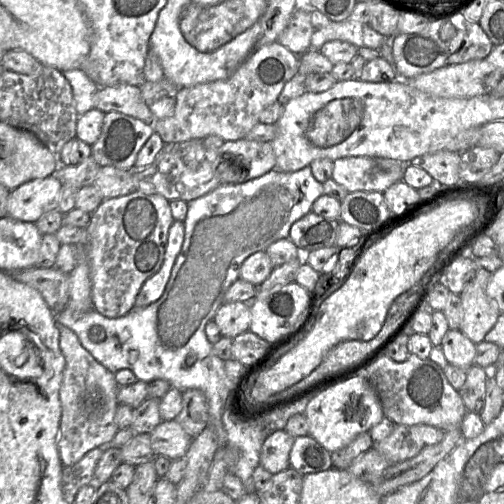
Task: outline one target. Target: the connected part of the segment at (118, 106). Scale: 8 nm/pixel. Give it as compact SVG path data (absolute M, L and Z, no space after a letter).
M127 84L100 87L95 95L95 108L103 113L115 111L144 122L155 120L142 100L140 88Z

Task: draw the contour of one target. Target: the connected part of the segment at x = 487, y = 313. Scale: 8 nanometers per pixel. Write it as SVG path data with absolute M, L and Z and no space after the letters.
M478 268L474 278L459 294L463 308L459 330L474 344L484 340L500 314L495 303L486 294L491 275L486 269Z

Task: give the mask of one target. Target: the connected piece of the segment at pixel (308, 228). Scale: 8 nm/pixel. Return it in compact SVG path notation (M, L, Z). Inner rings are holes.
M313 212L292 224L289 237L303 253L335 245L339 220L326 219Z

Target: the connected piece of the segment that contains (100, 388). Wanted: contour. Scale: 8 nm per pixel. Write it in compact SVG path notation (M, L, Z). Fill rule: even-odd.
M58 324L59 346L65 358L65 367L59 389L61 418L58 450L62 465L77 463L87 452L99 446L109 445L117 431L115 414L119 406L119 385L114 374L99 363L80 343L75 333Z

